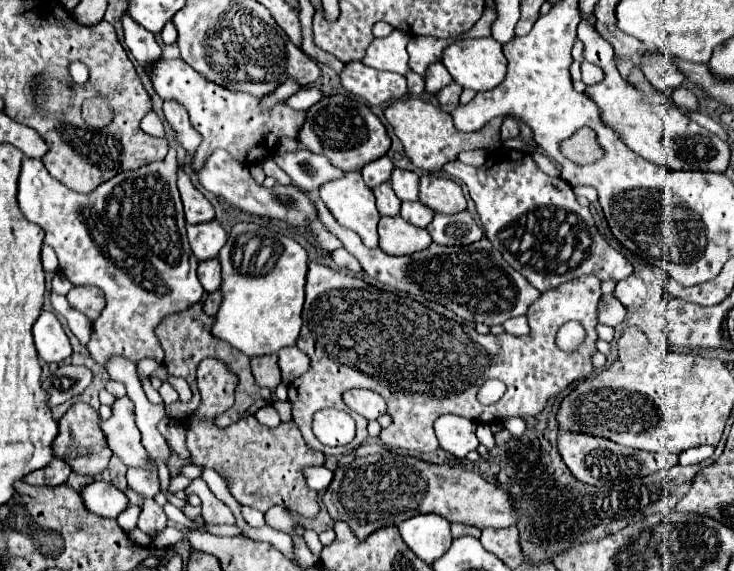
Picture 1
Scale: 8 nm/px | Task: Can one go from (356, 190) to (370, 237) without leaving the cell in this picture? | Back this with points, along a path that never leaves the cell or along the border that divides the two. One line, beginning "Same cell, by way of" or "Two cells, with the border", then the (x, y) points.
Same cell, by way of (351, 215)

